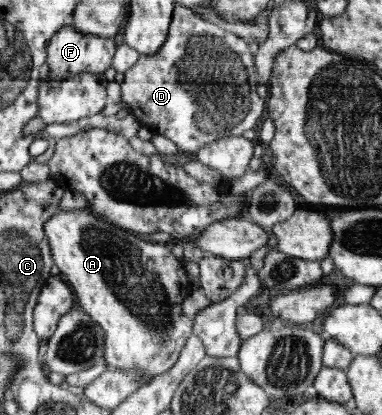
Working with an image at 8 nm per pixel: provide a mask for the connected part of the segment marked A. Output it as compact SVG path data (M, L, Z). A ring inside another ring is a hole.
M75 209L70 211L59 210L54 215L51 215L45 221L43 225L43 231L47 236L50 251L53 257L54 264L60 269L61 276L66 279L67 283L72 284L73 291L77 294L77 303L87 311L87 315L103 327L103 333L105 333L105 353L103 354L103 360L107 363L107 368L112 369L135 369L141 373L140 387L145 387L153 381L153 377L164 374L165 371L169 371L176 365L177 359L180 358L181 350L187 345L188 338L193 334L193 321L189 317L183 314L183 301L191 295L191 285L187 281L187 275L185 275L185 269L183 265L177 261L177 257L163 245L159 245L158 242L147 243L147 241L141 241L139 237L135 237L135 232L119 227L116 224L109 223L108 220L94 215L89 209Z

